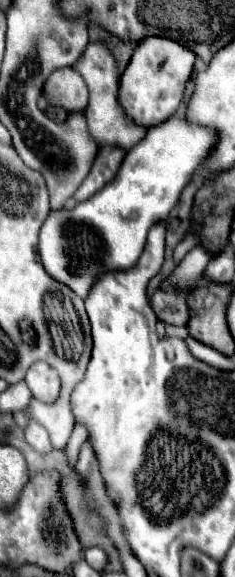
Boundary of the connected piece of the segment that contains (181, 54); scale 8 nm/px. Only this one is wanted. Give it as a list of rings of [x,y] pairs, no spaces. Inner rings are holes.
[[[167,38],[141,40],[121,76],[121,102],[125,102],[125,110],[129,110],[137,122],[145,122],[145,126],[165,122],[165,118],[175,114],[183,100],[183,90],[191,78],[193,64],[195,54],[177,42],[171,42]]]

